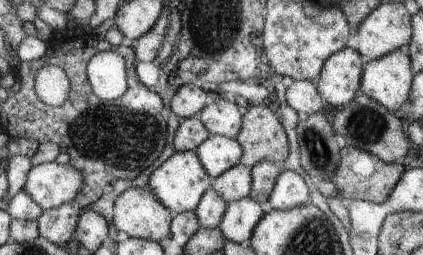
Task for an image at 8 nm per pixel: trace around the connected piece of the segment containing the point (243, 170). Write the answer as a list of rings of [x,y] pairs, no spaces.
[[[239,162],[221,176],[214,178],[212,186],[215,188],[215,192],[221,194],[221,198],[227,202],[227,205],[233,200],[249,197],[252,187],[251,168],[247,168],[243,162]]]

